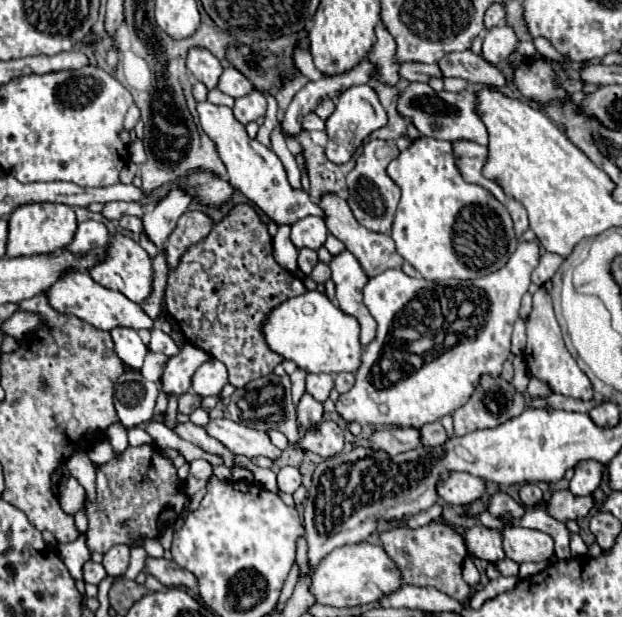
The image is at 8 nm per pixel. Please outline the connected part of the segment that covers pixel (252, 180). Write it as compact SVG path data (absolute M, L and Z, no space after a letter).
M208 101L198 103L198 115L200 115L200 125L204 133L216 143L218 155L224 161L228 169L230 183L240 189L252 205L264 211L264 215L276 223L276 225L292 225L302 217L316 215L324 219L324 209L310 199L310 195L304 189L292 189L284 165L276 157L274 151L270 151L266 145L258 143L256 139L250 139L244 125L234 117L230 107L222 105L212 105Z

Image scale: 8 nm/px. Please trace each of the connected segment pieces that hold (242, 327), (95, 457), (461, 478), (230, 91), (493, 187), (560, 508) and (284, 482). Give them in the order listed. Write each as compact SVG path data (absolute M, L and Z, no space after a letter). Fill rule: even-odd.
M244 203L236 205L228 213L228 217L224 217L222 223L214 225L210 235L202 243L192 245L182 255L180 265L168 275L166 309L168 315L176 319L186 341L194 343L196 347L204 349L206 353L221 361L228 369L228 381L234 387L244 387L246 383L258 377L270 375L274 367L284 361L282 355L274 353L268 347L262 333L262 325L274 307L304 293L306 293L304 283L276 263L272 255L272 237L268 235L266 225L262 223L254 207Z
M96 441L90 449L88 449L88 457L96 463L96 465L102 465L102 463L108 463L112 459L112 447L108 441Z
M450 473L446 483L438 485L438 495L450 505L470 505L484 495L486 483L480 477L468 473Z
M226 65L226 67L224 67L224 73L220 75L218 89L220 89L222 93L238 99L238 97L242 97L242 95L248 95L254 87L252 87L252 83L250 83L236 67Z
M458 139L458 141L452 141L452 155L454 155L456 167L466 183L480 185L480 187L488 189L500 203L506 203L504 191L494 181L482 177L482 163L486 163L486 147L472 143L472 141Z
M556 491L552 495L552 499L548 501L548 513L566 523L570 519L582 519L590 513L590 509L594 507L594 497L586 495L586 497L576 497L572 495L572 491Z
M282 467L278 471L276 479L278 479L278 489L284 493L290 493L290 495L302 485L302 475L296 467Z

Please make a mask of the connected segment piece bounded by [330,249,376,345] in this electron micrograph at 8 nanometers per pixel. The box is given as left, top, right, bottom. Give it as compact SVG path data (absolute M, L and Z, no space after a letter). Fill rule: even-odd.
M340 251L330 261L332 281L336 285L336 301L342 311L354 315L362 327L360 341L368 345L376 335L376 321L362 303L362 289L368 283L368 275L362 271L358 259L350 251Z

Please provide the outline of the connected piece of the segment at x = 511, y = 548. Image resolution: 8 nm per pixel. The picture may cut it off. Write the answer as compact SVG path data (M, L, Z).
M506 525L502 529L502 547L506 557L516 563L548 561L550 555L554 555L550 535L536 529L524 529L514 525Z

